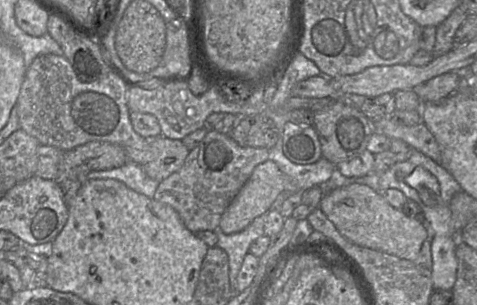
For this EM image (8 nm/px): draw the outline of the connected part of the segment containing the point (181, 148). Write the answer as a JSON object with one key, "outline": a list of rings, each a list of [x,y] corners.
{"outline":[[[161,135],[146,139],[153,153],[153,159],[142,165],[147,176],[160,182],[182,167],[190,151],[182,140]]]}

